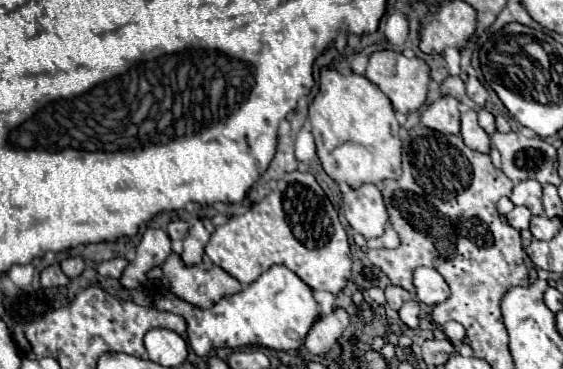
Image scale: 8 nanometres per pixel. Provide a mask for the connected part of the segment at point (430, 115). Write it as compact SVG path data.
M451 95L439 97L421 111L421 121L441 133L459 133L459 101Z

